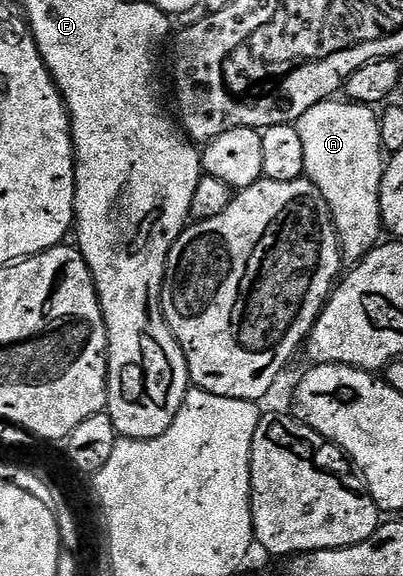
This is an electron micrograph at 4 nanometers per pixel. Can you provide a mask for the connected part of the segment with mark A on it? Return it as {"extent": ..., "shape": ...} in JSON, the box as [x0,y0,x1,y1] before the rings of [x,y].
{"extent":[297,100,385,264],"shape":[[[328,100],[309,108],[309,112],[299,118],[297,129],[301,148],[305,148],[304,175],[325,196],[339,233],[339,247],[343,249],[344,259],[354,264],[380,245],[379,234],[384,233],[379,189],[385,169],[385,151],[379,135],[379,114],[370,106],[356,106],[346,100]]]}

